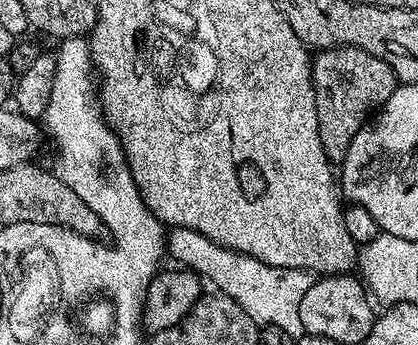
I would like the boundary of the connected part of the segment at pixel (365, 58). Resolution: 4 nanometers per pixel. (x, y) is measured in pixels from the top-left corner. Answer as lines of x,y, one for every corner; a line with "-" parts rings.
334,46
313,55
310,75
314,81
316,124
320,128
320,148
332,164
340,164
348,156
348,144
356,132
392,96
396,79
392,68
384,60
355,46

